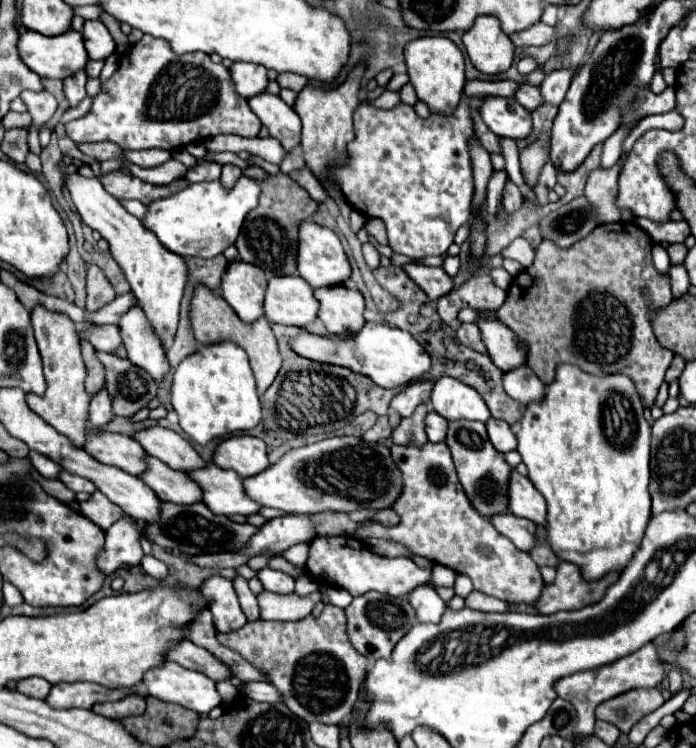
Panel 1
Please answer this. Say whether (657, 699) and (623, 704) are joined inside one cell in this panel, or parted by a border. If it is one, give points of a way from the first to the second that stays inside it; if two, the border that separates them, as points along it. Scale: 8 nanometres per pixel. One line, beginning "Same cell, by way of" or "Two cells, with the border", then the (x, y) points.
Same cell, by way of (640, 704)

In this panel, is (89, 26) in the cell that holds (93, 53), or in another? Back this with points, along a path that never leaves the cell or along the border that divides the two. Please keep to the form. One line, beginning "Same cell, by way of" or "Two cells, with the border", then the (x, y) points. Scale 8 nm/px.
Same cell, by way of (99, 48)

